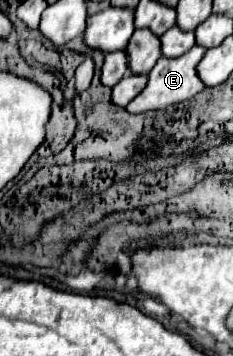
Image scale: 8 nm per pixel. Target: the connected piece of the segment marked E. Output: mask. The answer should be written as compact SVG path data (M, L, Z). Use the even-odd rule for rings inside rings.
M194 45L186 55L176 57L176 59L166 59L160 57L158 63L154 65L154 69L148 73L148 83L146 87L126 105L128 113L146 113L146 111L158 111L158 109L166 109L174 103L182 103L186 99L192 99L196 93L200 93L204 89L202 81L198 81L198 73L196 73L196 65L202 59L206 51L198 45Z

